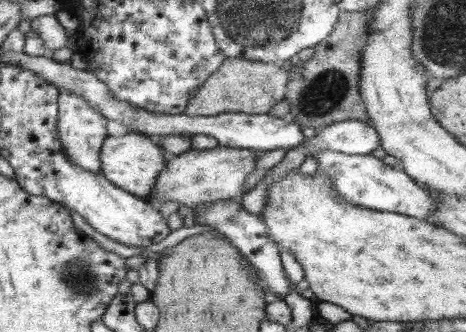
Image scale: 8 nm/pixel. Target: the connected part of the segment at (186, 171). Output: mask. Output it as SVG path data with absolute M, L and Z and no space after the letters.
M218 145L213 149L191 149L178 156L169 156L167 166L161 171L156 187L146 200L158 208L167 200L191 208L230 198L239 200L244 195L247 176L255 169L261 154L260 150Z

